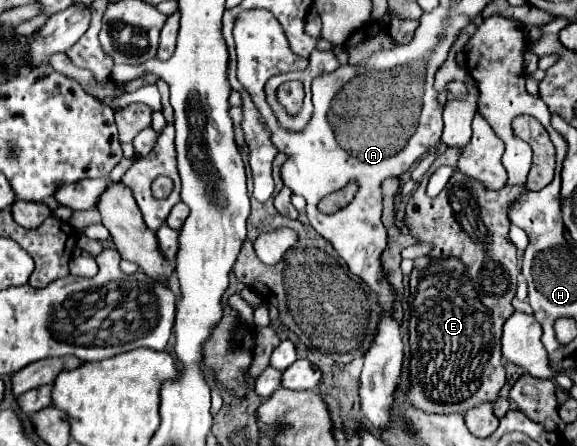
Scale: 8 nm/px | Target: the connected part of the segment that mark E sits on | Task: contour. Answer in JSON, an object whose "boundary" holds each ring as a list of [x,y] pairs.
{"boundary":[[[520,115],[512,121],[514,134],[531,145],[534,151],[534,159],[524,187],[506,185],[500,191],[488,191],[478,181],[454,173],[448,181],[448,187],[442,189],[438,197],[426,195],[426,183],[432,171],[436,171],[442,165],[450,165],[456,169],[458,151],[446,149],[432,167],[424,173],[422,181],[418,183],[416,191],[412,193],[408,205],[406,205],[406,217],[404,223],[410,229],[410,235],[418,243],[430,243],[432,251],[424,257],[414,259],[414,269],[410,273],[410,375],[412,375],[412,389],[408,393],[410,403],[424,411],[424,413],[466,413],[472,407],[478,407],[480,403],[494,403],[498,399],[500,389],[506,383],[506,371],[504,371],[504,359],[500,351],[500,335],[502,335],[502,323],[508,319],[508,315],[514,313],[512,299],[516,297],[516,247],[508,239],[510,219],[508,219],[508,207],[516,201],[516,195],[523,190],[538,191],[546,187],[554,177],[554,145],[542,127],[534,117]]]}

